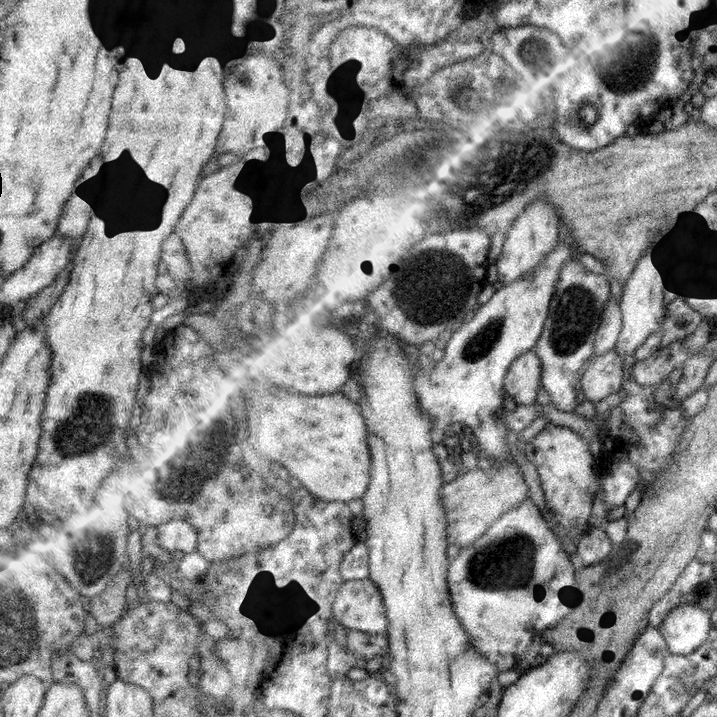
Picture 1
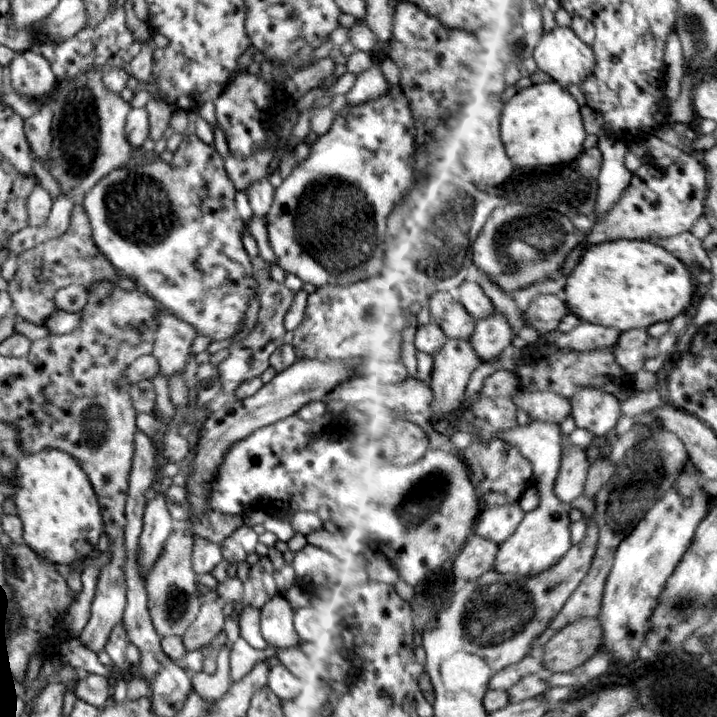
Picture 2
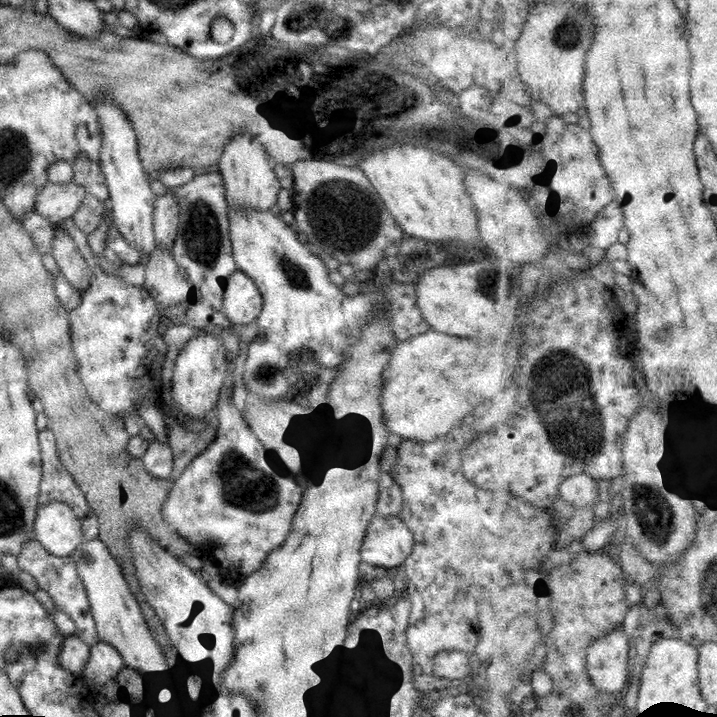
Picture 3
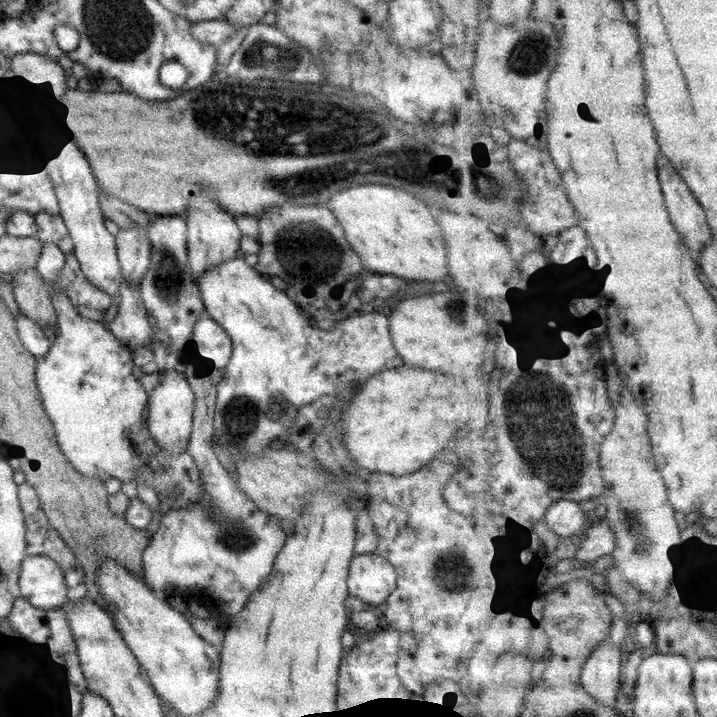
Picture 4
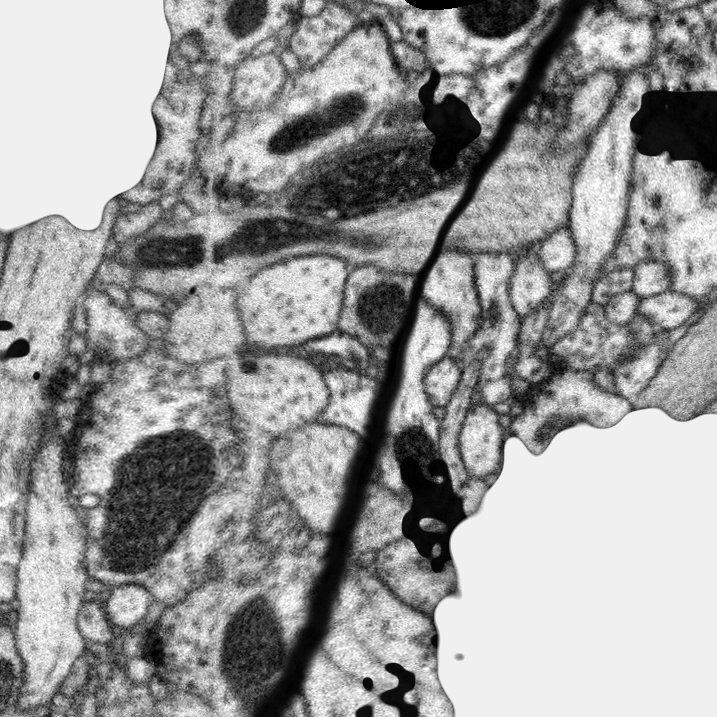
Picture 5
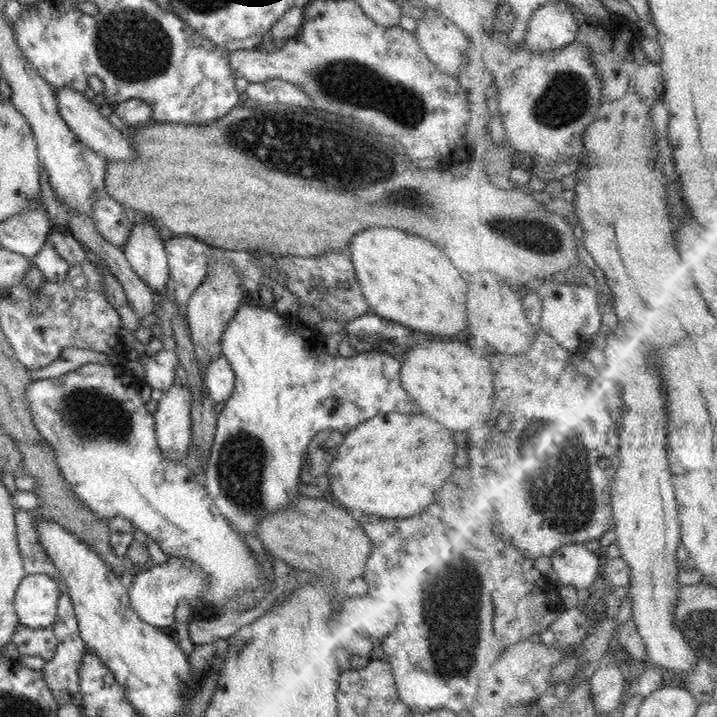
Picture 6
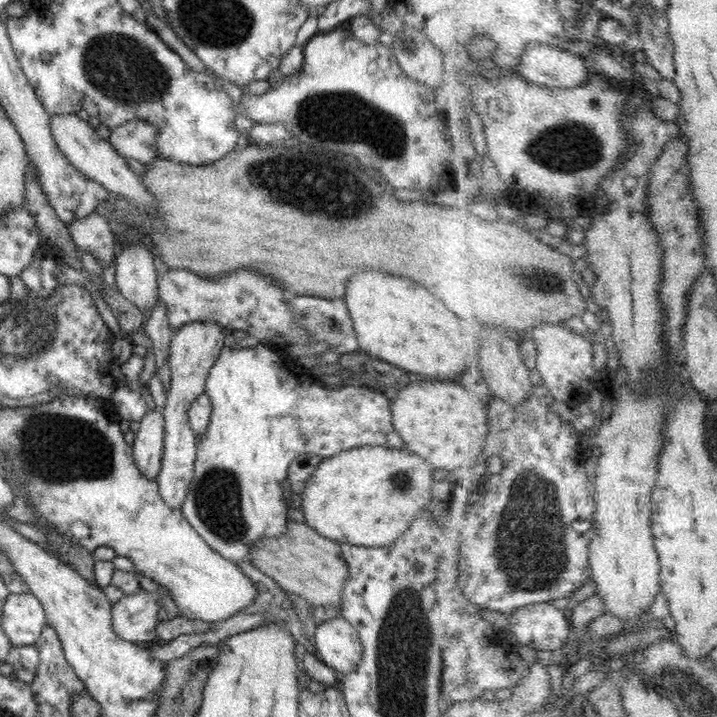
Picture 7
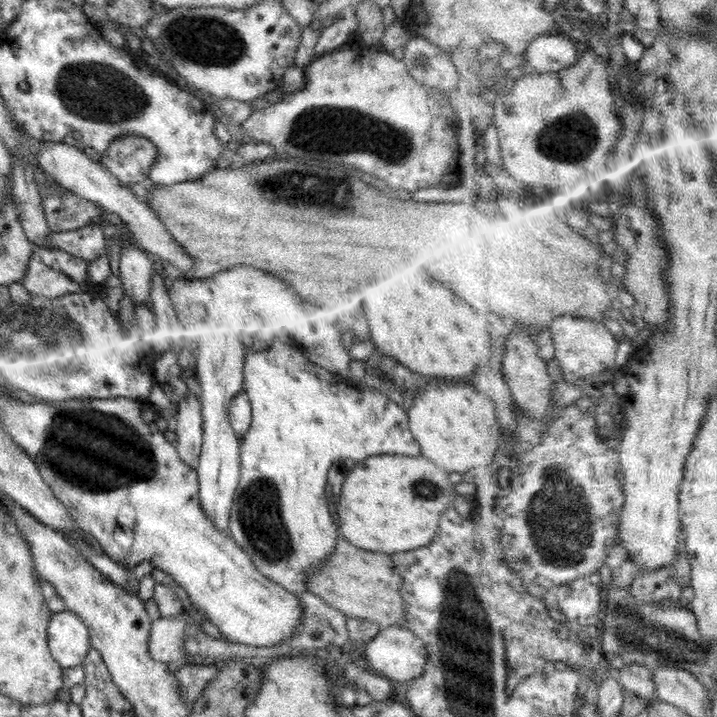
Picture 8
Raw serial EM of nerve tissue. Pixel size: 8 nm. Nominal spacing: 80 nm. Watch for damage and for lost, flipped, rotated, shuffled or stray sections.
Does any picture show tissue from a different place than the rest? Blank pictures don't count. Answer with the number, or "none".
2

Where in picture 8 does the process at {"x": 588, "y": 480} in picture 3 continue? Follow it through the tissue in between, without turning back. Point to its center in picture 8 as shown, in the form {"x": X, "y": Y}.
{"x": 581, "y": 602}

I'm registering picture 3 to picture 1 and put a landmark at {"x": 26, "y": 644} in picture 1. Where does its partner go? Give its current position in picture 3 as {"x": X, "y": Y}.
{"x": 713, "y": 609}

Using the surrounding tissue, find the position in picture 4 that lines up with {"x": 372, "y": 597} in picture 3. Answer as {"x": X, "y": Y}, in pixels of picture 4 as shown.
{"x": 360, "y": 632}

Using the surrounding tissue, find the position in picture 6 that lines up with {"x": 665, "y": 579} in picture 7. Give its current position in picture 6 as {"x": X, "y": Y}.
{"x": 686, "y": 517}

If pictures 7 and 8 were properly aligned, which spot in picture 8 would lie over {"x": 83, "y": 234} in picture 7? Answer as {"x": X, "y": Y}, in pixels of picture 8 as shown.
{"x": 81, "y": 247}

